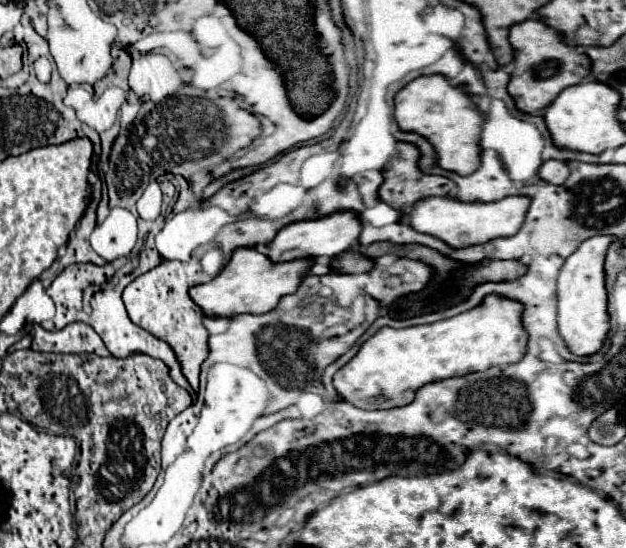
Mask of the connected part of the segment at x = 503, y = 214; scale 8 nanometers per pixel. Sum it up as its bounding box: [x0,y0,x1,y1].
[406,196,530,248]

